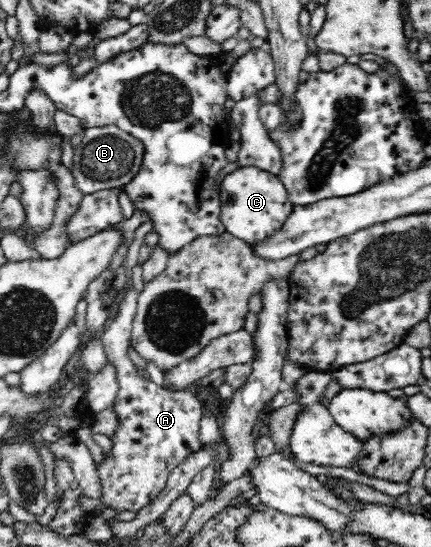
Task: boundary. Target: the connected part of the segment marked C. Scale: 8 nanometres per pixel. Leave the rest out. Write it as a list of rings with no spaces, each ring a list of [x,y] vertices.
[[[239,166],[226,174],[220,184],[220,197],[221,222],[226,231],[250,246],[280,230],[295,207],[288,199],[287,188],[280,176],[262,170],[259,166]]]

